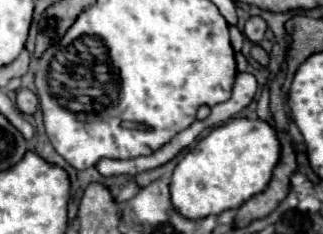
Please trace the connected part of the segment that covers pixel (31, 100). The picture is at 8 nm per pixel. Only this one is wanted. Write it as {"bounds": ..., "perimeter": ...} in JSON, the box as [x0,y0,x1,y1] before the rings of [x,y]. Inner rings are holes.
{"bounds":[17,88,39,114],"perimeter":[[[21,88],[21,90],[17,92],[17,108],[19,108],[23,114],[35,114],[37,106],[39,106],[39,100],[37,100],[37,96],[35,96],[31,90]]]}

